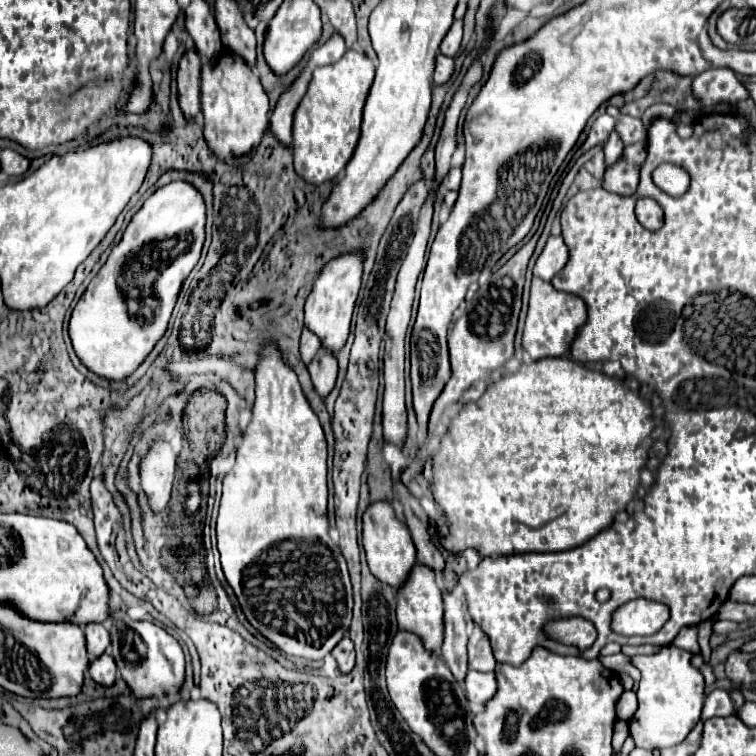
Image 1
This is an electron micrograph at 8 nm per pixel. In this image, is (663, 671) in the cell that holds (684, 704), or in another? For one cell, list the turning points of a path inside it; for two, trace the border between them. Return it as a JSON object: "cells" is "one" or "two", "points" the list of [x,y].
{"cells":"one","points":[[680,703]]}

